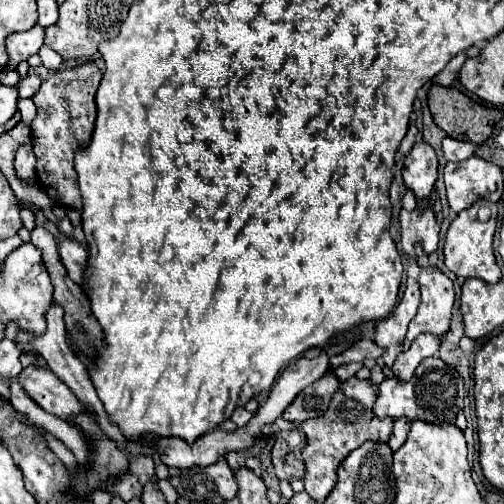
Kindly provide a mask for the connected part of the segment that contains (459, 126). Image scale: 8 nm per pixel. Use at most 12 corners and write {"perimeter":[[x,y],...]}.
{"perimeter":[[431,85],[433,121],[453,139],[489,139],[499,109],[455,87]]}

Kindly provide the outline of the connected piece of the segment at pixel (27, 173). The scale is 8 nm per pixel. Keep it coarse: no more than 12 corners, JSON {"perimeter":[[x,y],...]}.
{"perimeter":[[21,145],[13,161],[17,177],[35,177],[35,153]]}

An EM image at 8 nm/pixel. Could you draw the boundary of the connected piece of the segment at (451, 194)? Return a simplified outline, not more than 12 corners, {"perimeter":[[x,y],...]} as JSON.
{"perimeter":[[479,157],[447,163],[455,213],[479,199],[497,203],[501,169]]}

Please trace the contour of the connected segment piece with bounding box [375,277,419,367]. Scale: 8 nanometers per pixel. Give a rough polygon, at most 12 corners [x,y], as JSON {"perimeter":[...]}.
{"perimeter":[[407,277],[399,305],[375,329],[375,343],[391,367],[417,315],[419,285]]}

